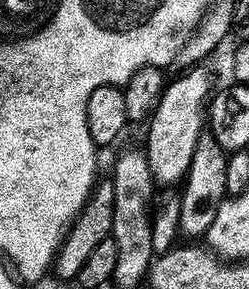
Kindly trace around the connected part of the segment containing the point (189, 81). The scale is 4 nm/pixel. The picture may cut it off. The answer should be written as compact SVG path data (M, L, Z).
M191 68L166 94L161 94L154 123L150 127L150 138L144 144L144 152L152 167L155 186L181 186L192 167L196 147L208 129L208 110L212 105L210 77L205 68Z

